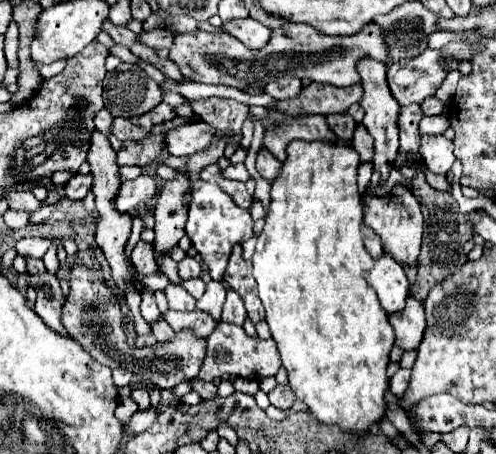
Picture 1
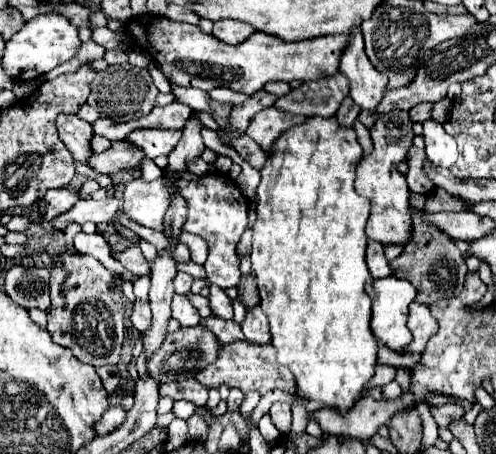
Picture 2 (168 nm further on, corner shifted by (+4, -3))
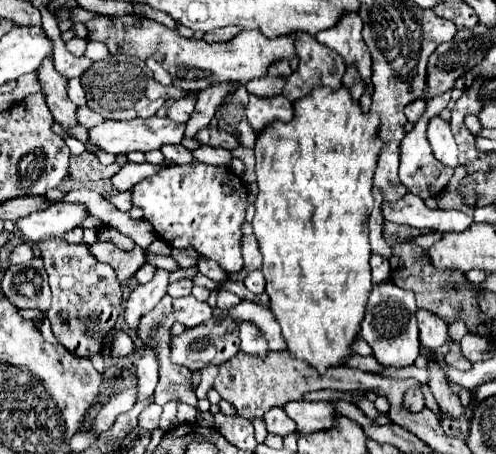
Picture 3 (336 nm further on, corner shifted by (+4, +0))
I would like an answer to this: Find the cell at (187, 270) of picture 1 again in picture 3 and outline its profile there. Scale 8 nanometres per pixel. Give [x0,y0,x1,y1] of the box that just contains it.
[168,279,194,297]

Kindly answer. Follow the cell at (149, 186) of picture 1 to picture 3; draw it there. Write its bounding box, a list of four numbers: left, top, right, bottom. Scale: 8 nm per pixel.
[16,203,88,241]

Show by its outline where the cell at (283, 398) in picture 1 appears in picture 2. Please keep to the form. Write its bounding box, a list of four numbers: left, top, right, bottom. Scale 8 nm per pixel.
[268,402,292,434]

